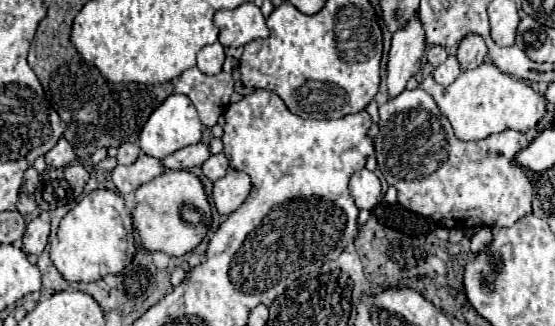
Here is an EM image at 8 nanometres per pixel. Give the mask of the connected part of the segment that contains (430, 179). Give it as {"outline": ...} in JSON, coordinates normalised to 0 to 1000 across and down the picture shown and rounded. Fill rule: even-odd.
{"outline":[[[751,267],[751,273],[744,273],[744,279],[730,273],[730,279],[719,285],[715,298],[705,298],[697,316],[683,322],[683,353],[686,353],[686,365],[683,365],[686,402],[683,402],[683,414],[676,420],[679,500],[683,500],[683,518],[686,518],[690,543],[697,549],[697,561],[715,580],[715,592],[719,592],[719,623],[723,623],[730,641],[748,647],[748,653],[755,653],[755,660],[762,660],[762,666],[769,666],[769,672],[780,672],[780,678],[787,678],[791,690],[805,696],[805,702],[852,702],[852,696],[867,696],[867,690],[877,690],[877,696],[921,696],[921,684],[928,684],[928,678],[939,672],[942,660],[953,660],[953,653],[957,653],[957,598],[960,598],[960,592],[957,592],[957,555],[953,555],[953,543],[946,537],[946,525],[942,525],[935,506],[924,500],[924,494],[928,494],[928,475],[932,475],[942,451],[950,451],[950,426],[946,426],[946,414],[942,414],[939,402],[906,402],[906,408],[895,408],[895,414],[881,414],[881,420],[870,426],[870,433],[838,439],[838,433],[831,433],[831,426],[820,420],[820,408],[816,408],[816,396],[813,396],[813,377],[795,353],[787,316],[780,310],[780,298],[777,298],[773,285],[766,285],[759,267]]]}

